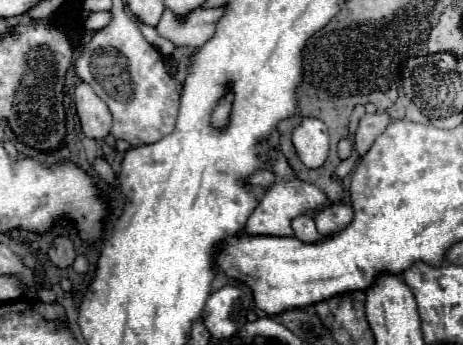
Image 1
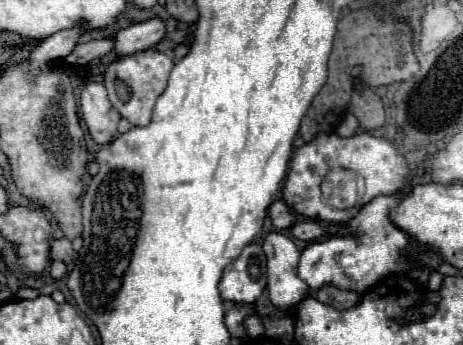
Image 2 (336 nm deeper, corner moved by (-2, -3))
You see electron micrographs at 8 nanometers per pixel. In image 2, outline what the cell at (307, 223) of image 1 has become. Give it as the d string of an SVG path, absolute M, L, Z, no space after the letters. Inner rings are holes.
M274 200L268 208L268 216L272 220L272 226L276 230L284 230L284 228L290 228L294 224L294 218L290 214L290 208L282 202L282 200Z

